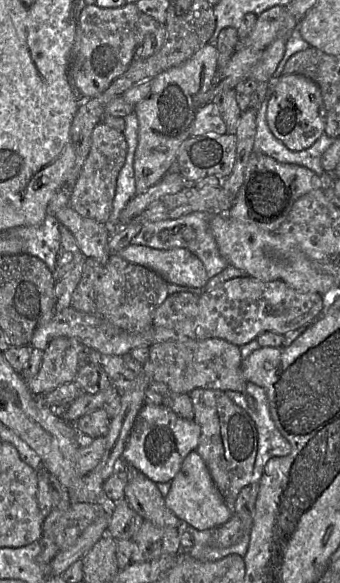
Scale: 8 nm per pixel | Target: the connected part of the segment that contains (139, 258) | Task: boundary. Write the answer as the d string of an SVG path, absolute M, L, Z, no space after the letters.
M130 244L117 254L128 262L151 269L167 283L204 289L209 280L202 261L187 249L159 250Z

